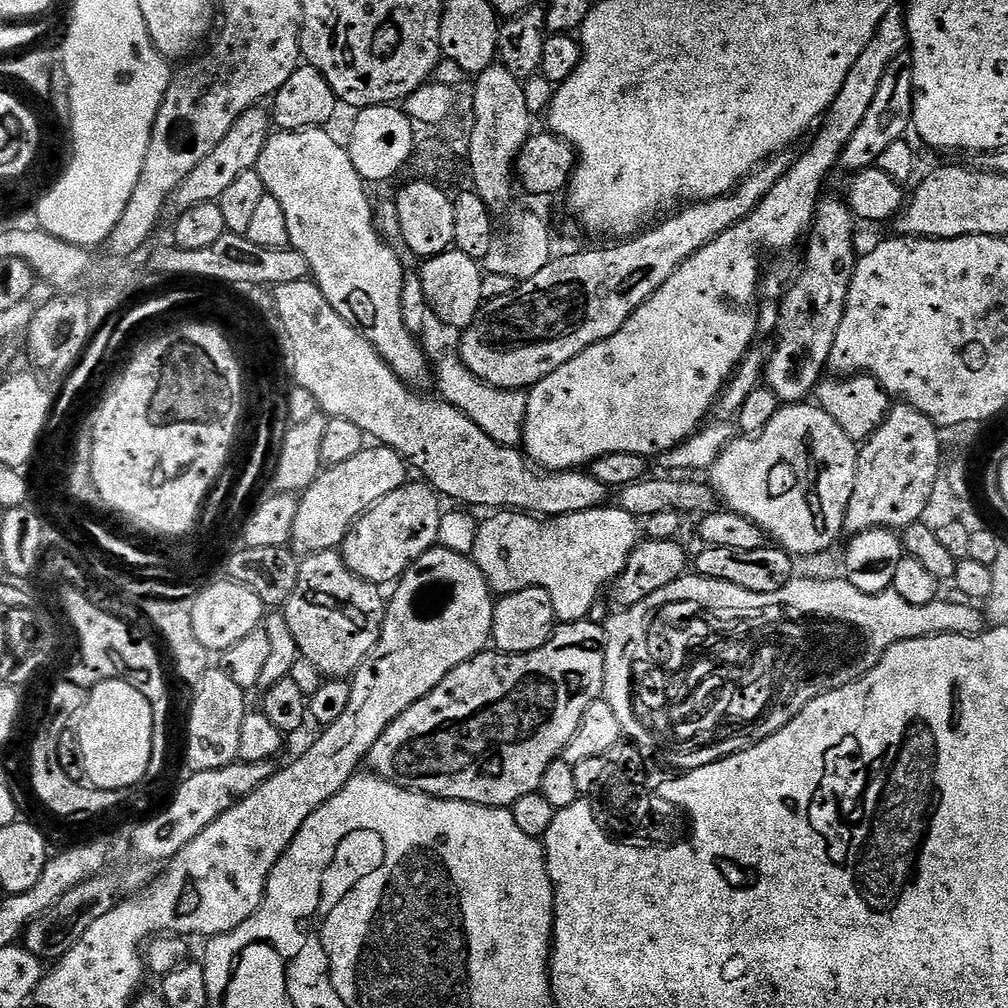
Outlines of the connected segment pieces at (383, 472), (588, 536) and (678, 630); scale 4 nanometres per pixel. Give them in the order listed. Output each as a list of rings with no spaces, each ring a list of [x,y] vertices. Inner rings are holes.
[[[383,446],[365,447],[364,451],[354,454],[354,458],[342,462],[342,466],[324,468],[315,482],[310,487],[305,488],[299,497],[298,518],[294,520],[291,547],[300,554],[330,552],[339,549],[353,524],[365,512],[369,512],[382,498],[386,498],[386,494],[394,494],[394,490],[398,490],[402,485],[409,483],[408,472],[410,473],[410,468],[404,459],[394,449]]]
[[[612,504],[545,520],[515,510],[500,510],[491,516],[479,525],[473,552],[489,588],[498,596],[517,593],[522,589],[542,588],[550,594],[556,619],[563,624],[573,624],[591,615],[590,610],[599,592],[601,595],[611,580],[622,572],[630,554],[640,542],[639,519]]]
[[[685,574],[678,577],[674,582],[670,582],[670,586],[662,586],[662,590],[650,594],[650,598],[646,598],[642,602],[635,604],[633,608],[626,608],[617,611],[617,616],[612,616],[608,620],[608,624],[603,625],[604,629],[604,690],[603,699],[610,702],[611,708],[614,709],[614,715],[617,716],[620,723],[621,733],[625,737],[628,736],[636,744],[641,746],[647,745],[648,735],[646,727],[638,724],[638,712],[648,712],[648,706],[644,704],[644,698],[640,696],[640,688],[642,682],[648,674],[652,672],[672,672],[672,674],[690,674],[690,702],[692,703],[692,721],[684,724],[684,750],[680,755],[679,767],[684,772],[689,772],[695,768],[701,768],[707,764],[712,764],[716,760],[726,758],[730,754],[730,750],[737,746],[749,748],[758,742],[762,742],[767,736],[772,736],[778,730],[782,730],[782,726],[786,726],[791,722],[797,713],[797,706],[801,703],[800,698],[806,695],[809,697],[821,696],[827,692],[838,690],[842,686],[850,686],[854,681],[863,678],[867,672],[874,670],[874,666],[878,666],[878,662],[884,656],[885,650],[890,646],[894,646],[898,642],[906,642],[914,638],[926,638],[927,636],[980,636],[986,630],[986,616],[983,611],[980,612],[975,603],[961,602],[956,600],[944,600],[938,598],[934,602],[930,602],[926,606],[913,606],[911,602],[906,602],[906,598],[899,596],[897,592],[891,590],[887,592],[879,592],[876,596],[870,594],[862,594],[862,590],[858,590],[858,586],[850,586],[847,578],[839,578],[840,580],[800,580],[793,578],[790,582],[786,582],[786,586],[782,586],[782,590],[778,590],[774,594],[754,594],[750,590],[742,590],[742,586],[733,586],[731,582],[722,582],[719,578],[706,578],[695,574]],[[662,622],[662,636],[668,638],[668,646],[674,650],[672,654],[678,656],[678,664],[676,666],[668,666],[660,660],[656,660],[654,656],[646,656],[646,654],[636,654],[632,648],[640,638],[650,640],[650,634],[654,630],[656,624]],[[776,710],[786,710],[786,714],[774,714]]]

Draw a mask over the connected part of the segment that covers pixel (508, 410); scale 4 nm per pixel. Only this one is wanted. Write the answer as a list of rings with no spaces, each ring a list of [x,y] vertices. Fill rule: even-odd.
[[[449,355],[439,361],[434,368],[434,380],[439,399],[450,406],[462,410],[474,426],[481,428],[487,436],[494,438],[507,448],[515,448],[524,439],[524,423],[526,422],[526,406],[528,405],[528,392],[514,388],[495,388],[482,378],[478,378],[455,355]]]

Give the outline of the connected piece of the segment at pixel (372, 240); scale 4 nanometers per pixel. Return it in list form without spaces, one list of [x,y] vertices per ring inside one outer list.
[[[318,127],[304,128],[300,132],[273,131],[254,170],[262,178],[265,193],[278,198],[282,214],[286,214],[290,245],[299,250],[302,258],[306,258],[311,279],[322,290],[326,302],[330,302],[330,306],[334,306],[334,310],[342,314],[350,326],[363,332],[400,380],[409,386],[420,386],[427,376],[429,379],[430,361],[424,355],[421,341],[408,329],[402,316],[405,265],[400,265],[395,250],[376,233],[376,220],[372,217],[372,204],[368,201],[369,189],[358,170],[354,170],[347,147],[324,131],[328,130]]]

